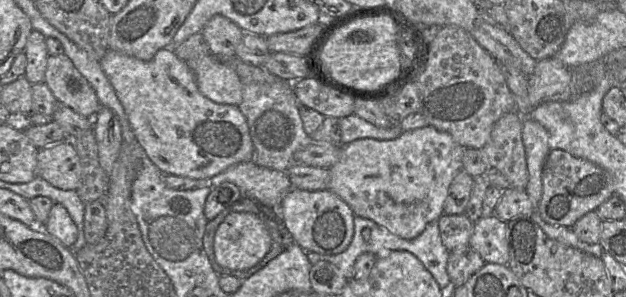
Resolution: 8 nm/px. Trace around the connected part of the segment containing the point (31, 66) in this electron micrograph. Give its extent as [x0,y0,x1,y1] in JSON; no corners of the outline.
[23,30,49,84]

